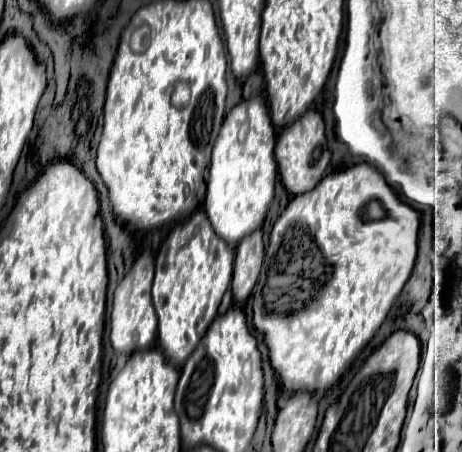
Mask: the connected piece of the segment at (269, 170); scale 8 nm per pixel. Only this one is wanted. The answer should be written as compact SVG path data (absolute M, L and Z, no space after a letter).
M260 95L254 96L252 100L242 100L238 106L234 106L222 124L212 150L204 208L214 226L214 232L224 238L230 248L236 248L238 240L262 228L264 224L268 208L274 200L274 186L278 176L274 144L276 133L269 108Z

